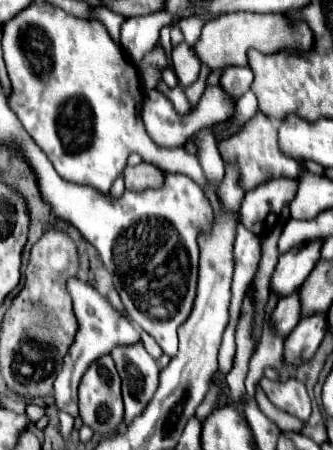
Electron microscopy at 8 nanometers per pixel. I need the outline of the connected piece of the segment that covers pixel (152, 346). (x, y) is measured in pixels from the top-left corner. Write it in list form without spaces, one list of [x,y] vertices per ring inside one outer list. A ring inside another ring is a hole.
[[[147,334],[147,336],[142,337],[141,341],[146,351],[154,358],[154,360],[158,360],[162,356],[162,349],[150,335]]]

